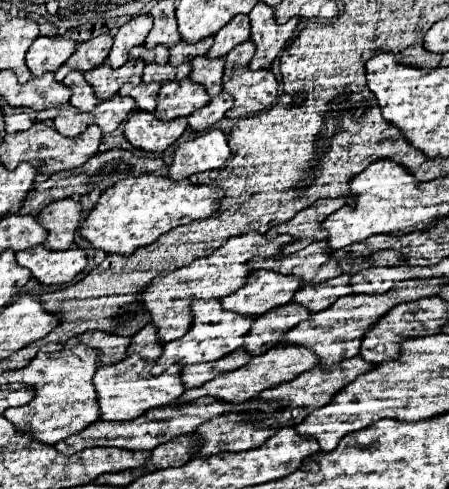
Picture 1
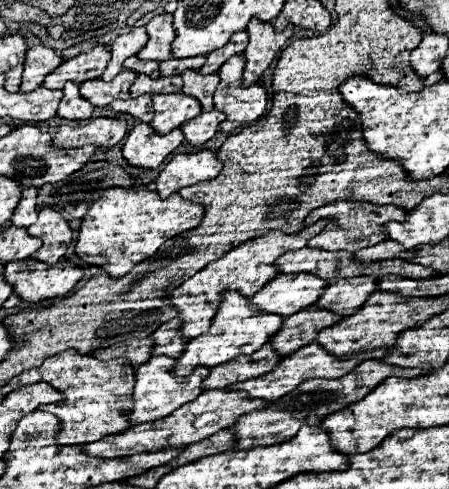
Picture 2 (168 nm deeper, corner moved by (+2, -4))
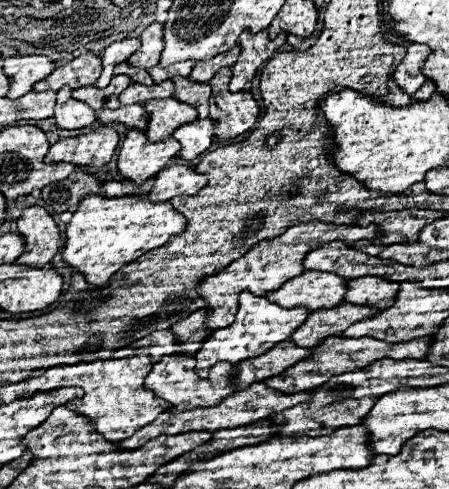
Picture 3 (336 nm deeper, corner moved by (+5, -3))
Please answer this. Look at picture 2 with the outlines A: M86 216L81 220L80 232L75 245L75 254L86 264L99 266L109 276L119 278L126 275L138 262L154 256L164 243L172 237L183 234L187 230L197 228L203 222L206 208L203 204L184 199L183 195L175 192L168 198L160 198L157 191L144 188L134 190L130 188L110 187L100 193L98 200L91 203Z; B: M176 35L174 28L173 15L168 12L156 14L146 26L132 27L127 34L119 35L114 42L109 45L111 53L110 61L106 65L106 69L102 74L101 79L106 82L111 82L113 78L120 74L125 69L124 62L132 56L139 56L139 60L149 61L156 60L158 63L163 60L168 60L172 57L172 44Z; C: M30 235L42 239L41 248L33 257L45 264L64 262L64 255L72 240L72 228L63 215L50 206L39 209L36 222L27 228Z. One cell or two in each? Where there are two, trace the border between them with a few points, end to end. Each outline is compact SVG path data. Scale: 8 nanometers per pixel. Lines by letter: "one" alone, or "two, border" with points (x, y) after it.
A: one
B: two, border (145, 26), (148, 36), (147, 42), (136, 54)
C: one

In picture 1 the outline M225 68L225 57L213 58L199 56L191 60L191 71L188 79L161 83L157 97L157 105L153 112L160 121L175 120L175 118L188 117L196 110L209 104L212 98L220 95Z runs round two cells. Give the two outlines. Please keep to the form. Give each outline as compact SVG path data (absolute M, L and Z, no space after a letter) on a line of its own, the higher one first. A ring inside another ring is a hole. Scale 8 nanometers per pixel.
M205 55L199 56L191 60L191 71L188 79L203 86L207 95L212 99L223 91L224 68L225 57L210 59Z
M185 79L161 83L153 112L160 121L188 117L209 104L211 98L200 84Z

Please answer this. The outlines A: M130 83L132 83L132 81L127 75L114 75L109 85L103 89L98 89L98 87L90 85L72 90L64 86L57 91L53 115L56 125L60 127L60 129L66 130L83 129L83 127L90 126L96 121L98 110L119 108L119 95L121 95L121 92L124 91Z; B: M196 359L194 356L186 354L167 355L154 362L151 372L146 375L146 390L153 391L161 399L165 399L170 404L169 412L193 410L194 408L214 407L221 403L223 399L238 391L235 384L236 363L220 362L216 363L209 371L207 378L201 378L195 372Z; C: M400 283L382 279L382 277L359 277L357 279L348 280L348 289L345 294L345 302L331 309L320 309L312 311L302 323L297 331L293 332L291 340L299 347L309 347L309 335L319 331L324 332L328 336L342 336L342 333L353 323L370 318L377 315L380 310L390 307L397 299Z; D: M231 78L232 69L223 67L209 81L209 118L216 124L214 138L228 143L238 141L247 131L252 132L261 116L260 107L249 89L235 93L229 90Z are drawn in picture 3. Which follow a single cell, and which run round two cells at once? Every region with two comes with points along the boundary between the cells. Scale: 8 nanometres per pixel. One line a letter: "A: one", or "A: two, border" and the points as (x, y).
A: two, border (72, 90), (70, 94), (76, 100), (86, 103), (96, 111)
B: one
C: two, border (345, 302), (371, 306), (378, 311)
D: one

